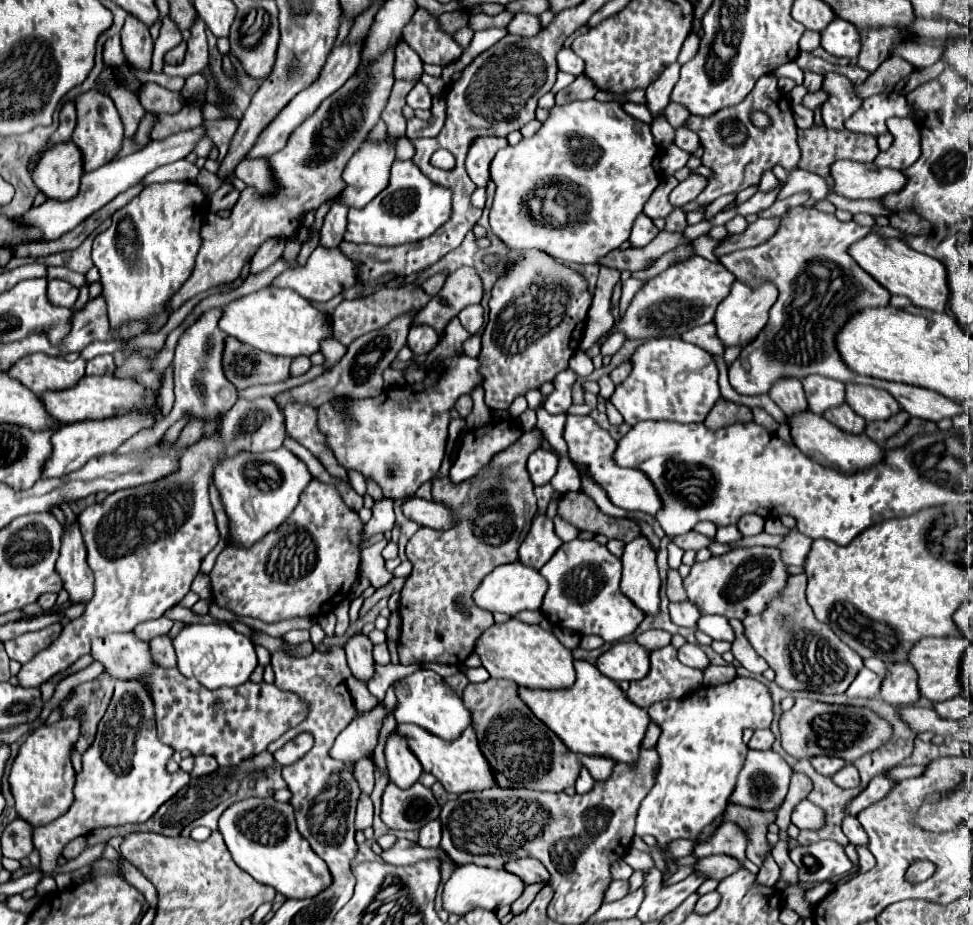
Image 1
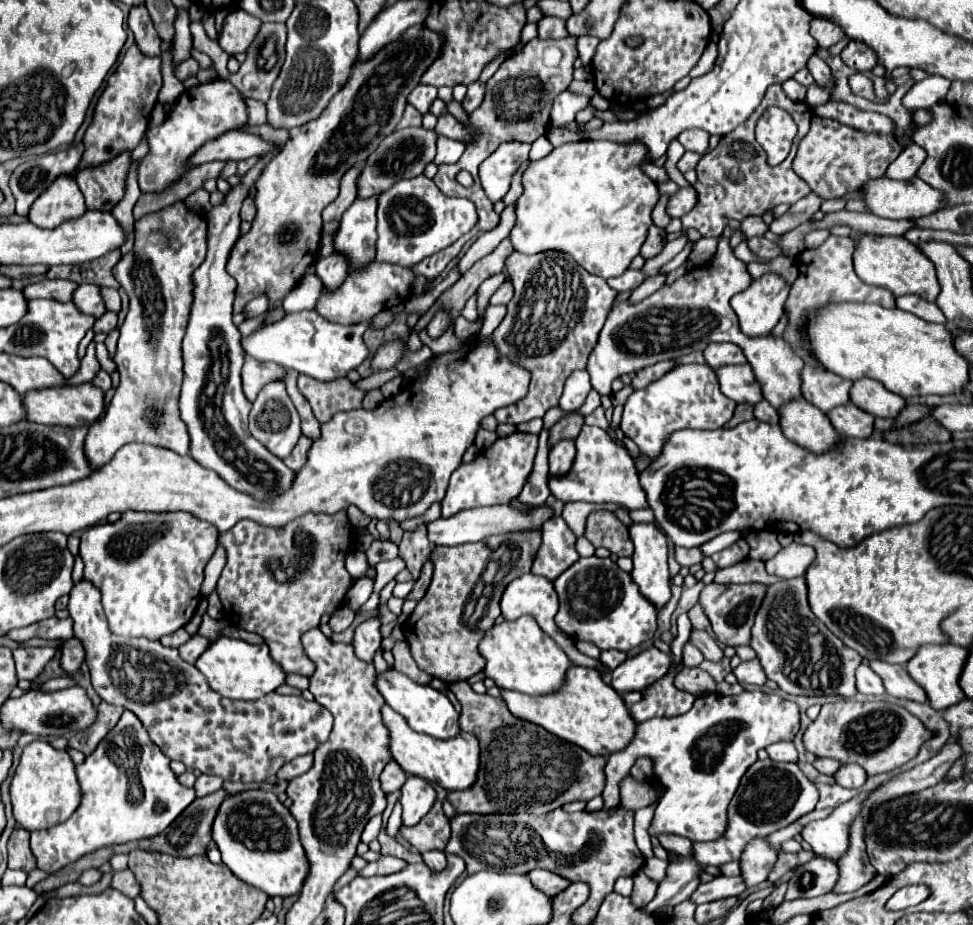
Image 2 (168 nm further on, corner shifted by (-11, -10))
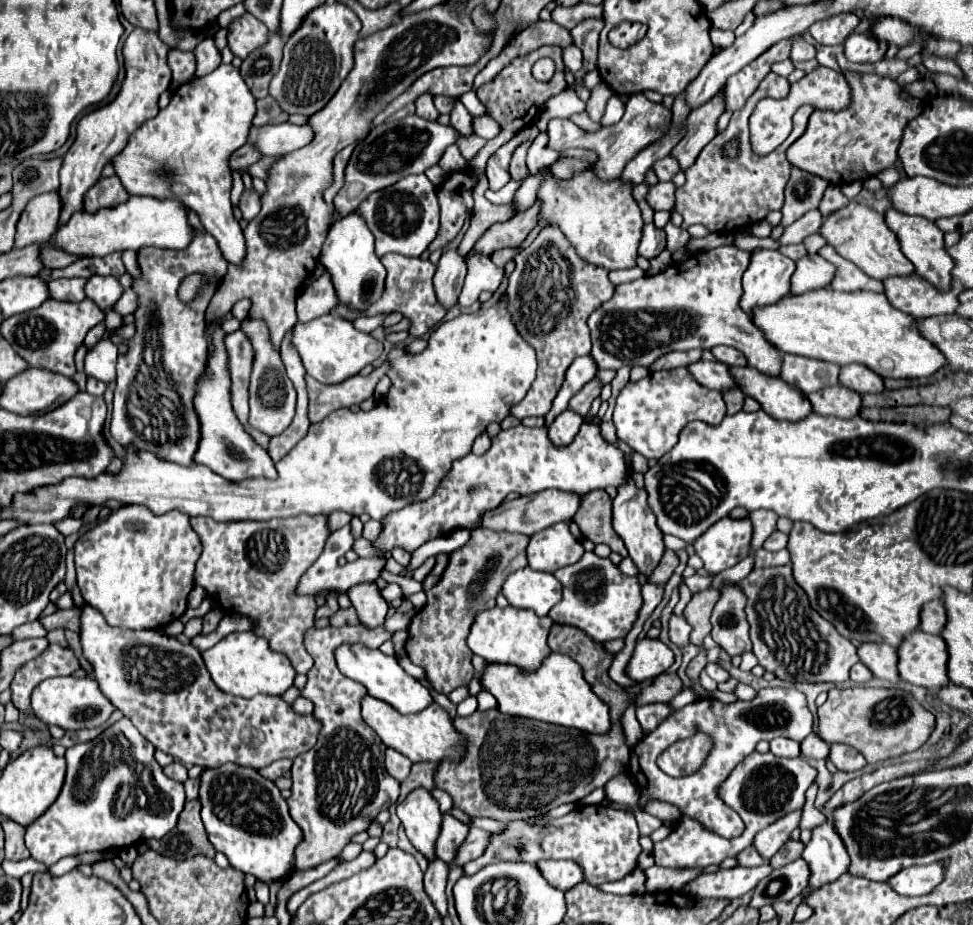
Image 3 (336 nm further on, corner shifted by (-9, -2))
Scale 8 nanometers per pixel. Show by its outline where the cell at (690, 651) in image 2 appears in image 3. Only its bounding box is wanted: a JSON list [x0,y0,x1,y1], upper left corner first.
[668,614,692,646]

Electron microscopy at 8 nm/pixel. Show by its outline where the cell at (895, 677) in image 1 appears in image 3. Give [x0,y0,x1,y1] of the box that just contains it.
[858,642,900,682]

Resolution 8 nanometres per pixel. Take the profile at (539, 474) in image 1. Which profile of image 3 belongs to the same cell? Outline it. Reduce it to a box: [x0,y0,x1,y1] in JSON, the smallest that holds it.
[548,410,584,446]

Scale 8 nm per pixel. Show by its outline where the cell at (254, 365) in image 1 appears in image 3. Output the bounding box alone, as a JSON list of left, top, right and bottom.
[224,330,270,450]

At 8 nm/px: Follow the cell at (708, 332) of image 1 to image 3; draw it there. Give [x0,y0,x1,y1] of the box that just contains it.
[712,346,746,366]

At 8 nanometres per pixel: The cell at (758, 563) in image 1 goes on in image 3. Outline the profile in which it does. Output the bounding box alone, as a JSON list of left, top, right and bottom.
[712,586,752,656]

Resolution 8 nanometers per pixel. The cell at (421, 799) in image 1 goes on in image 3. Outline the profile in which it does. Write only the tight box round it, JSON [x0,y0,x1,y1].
[436,814,468,864]

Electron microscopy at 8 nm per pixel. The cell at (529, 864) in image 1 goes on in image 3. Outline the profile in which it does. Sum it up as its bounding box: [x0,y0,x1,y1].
[538,860,584,892]

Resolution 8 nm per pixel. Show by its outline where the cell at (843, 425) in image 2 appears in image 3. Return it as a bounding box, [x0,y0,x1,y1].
[808,386,862,418]

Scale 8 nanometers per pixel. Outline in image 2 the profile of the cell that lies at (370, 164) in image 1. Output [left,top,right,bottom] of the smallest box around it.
[334,194,380,270]

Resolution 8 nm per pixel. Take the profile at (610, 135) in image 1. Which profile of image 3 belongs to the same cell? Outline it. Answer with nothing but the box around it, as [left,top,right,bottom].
[538,170,642,270]

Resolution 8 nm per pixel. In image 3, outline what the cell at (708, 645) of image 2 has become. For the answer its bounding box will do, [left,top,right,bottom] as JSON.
[704,664,730,684]

